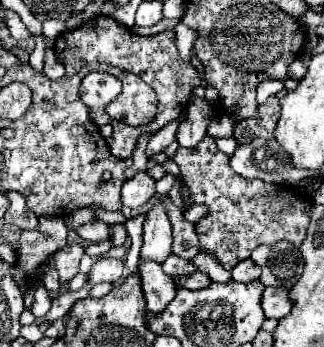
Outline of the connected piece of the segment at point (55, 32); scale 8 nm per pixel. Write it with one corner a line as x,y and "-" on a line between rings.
45,20
43,22
43,36
45,36
45,42
53,44
53,40
61,34
61,22
57,20

